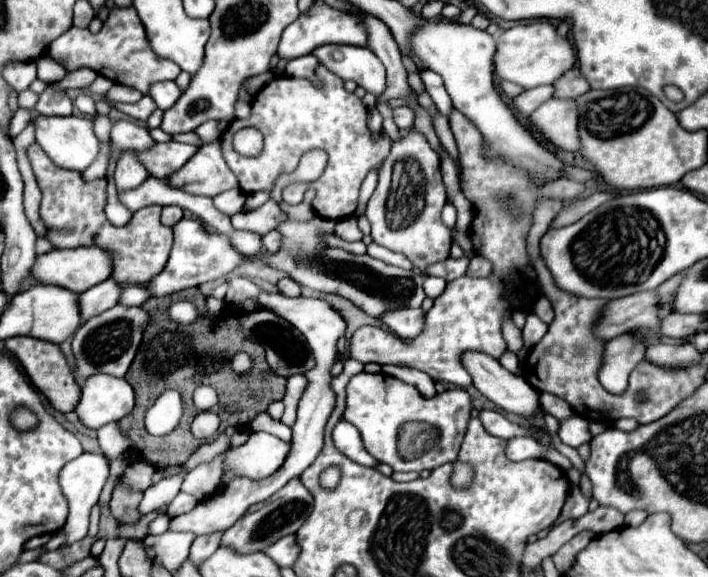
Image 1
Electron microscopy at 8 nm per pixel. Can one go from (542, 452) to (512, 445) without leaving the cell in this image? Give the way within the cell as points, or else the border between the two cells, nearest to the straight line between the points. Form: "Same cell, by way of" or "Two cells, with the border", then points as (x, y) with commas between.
Same cell, by way of (527, 453)

